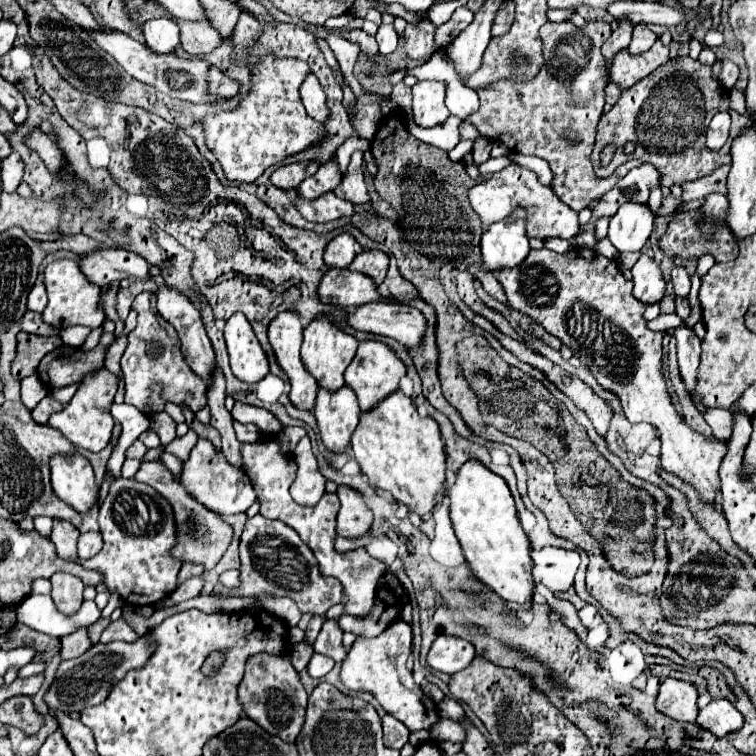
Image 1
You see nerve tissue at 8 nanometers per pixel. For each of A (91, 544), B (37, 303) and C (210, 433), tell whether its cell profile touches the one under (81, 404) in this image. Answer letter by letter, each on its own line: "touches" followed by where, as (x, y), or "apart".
A: apart
B: apart
C: apart

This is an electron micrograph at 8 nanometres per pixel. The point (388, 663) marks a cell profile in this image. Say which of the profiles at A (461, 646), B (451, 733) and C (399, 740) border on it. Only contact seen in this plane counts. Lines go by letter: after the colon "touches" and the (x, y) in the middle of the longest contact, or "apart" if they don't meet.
A: apart
B: touches (435, 722)
C: touches (399, 720)

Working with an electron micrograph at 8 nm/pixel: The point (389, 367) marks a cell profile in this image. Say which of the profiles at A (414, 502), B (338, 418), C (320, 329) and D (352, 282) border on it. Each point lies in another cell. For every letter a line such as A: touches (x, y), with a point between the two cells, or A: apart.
A: touches (380, 401)
B: touches (354, 394)
C: touches (349, 362)
D: apart

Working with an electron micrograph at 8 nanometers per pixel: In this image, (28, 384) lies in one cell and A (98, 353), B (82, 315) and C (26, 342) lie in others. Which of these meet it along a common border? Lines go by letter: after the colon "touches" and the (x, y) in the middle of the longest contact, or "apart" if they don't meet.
A: touches (42, 381)
B: apart
C: touches (28, 376)

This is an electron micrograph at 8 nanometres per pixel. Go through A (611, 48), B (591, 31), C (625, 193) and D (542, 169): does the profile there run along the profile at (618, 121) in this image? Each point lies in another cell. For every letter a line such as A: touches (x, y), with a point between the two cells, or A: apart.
A: apart
B: touches (617, 166)
C: touches (657, 169)
D: apart

